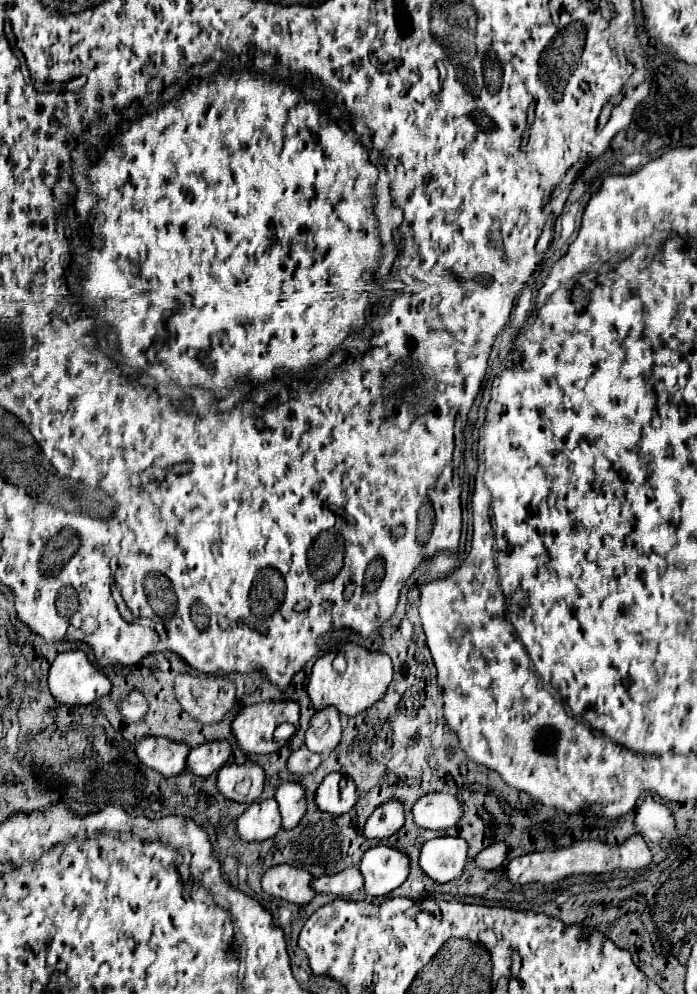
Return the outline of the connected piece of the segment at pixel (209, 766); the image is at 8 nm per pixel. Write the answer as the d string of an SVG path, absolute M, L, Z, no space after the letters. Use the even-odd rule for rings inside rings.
M215 741L215 743L205 743L203 747L195 747L195 751L189 751L187 755L187 767L185 771L191 773L193 777L207 779L209 775L217 773L223 763L227 763L231 753L231 743L229 741Z

